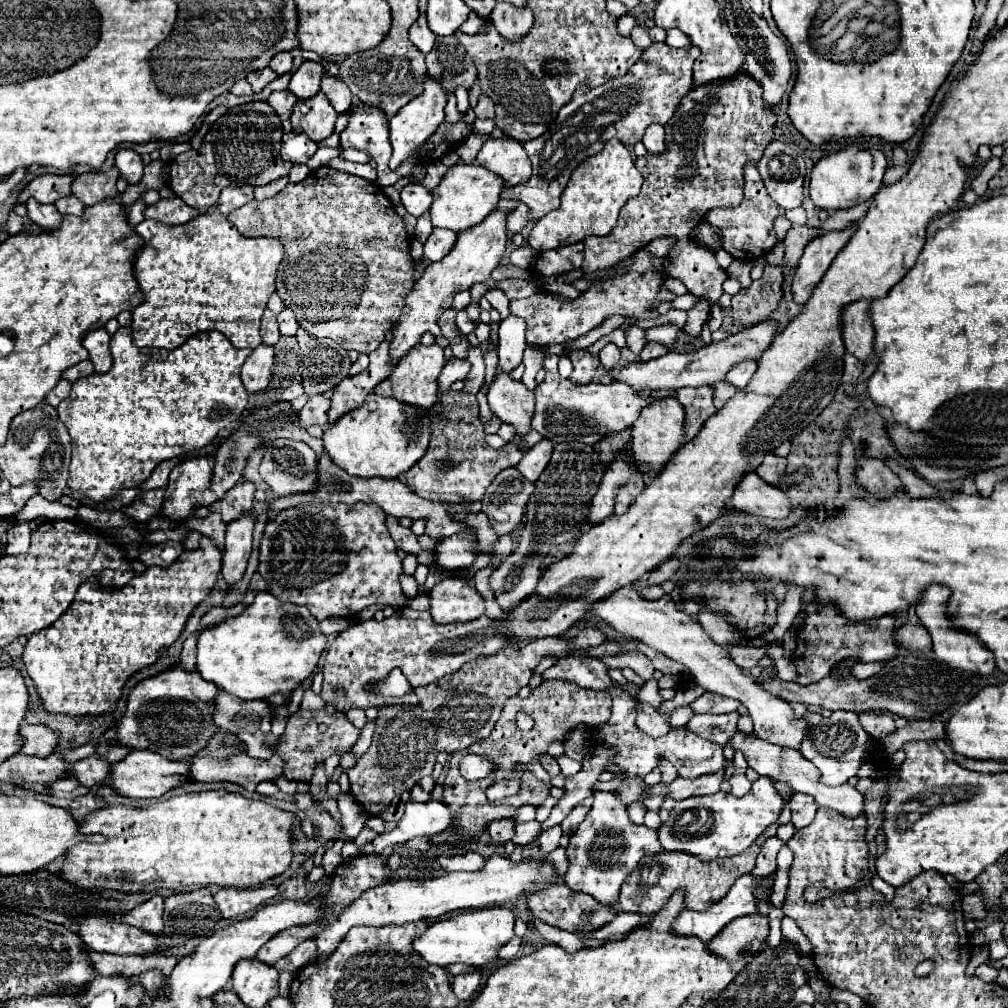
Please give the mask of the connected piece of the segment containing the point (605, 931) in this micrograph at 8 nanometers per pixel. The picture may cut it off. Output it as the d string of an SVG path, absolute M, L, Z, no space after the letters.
M621 912L617 914L609 924L605 924L603 928L599 928L597 932L593 932L593 936L597 940L617 940L623 938L627 932L631 932L637 926L649 924L651 916L643 916L643 914L629 914L629 912Z

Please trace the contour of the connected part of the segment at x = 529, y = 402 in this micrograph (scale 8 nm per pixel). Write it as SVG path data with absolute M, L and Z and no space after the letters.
M497 370L493 382L487 390L489 408L501 422L509 422L517 428L517 434L525 434L533 416L533 390L529 390L523 382L517 382L509 376L509 372Z

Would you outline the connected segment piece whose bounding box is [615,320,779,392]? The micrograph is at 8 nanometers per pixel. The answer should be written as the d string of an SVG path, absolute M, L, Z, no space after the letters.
M765 320L753 328L741 330L721 342L711 342L695 352L667 352L659 358L653 358L649 362L637 360L637 362L627 362L625 366L621 366L619 374L615 380L621 380L625 384L629 384L635 392L641 390L677 390L681 386L705 386L705 384L715 384L715 382L725 382L727 372L739 364L739 362L747 362L753 360L757 362L761 358L761 354L769 348L769 342L773 342L775 334L779 330L779 322L777 320Z

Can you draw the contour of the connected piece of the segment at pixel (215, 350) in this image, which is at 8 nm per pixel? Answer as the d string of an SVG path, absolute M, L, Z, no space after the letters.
M119 328L111 336L109 348L113 354L111 370L75 380L69 398L57 406L59 418L67 426L73 442L67 484L73 492L83 492L95 502L145 482L159 462L211 444L219 430L235 422L247 406L247 392L239 370L251 350L233 348L225 334L217 330L195 334L179 348L165 350L137 348L133 346L131 328Z

